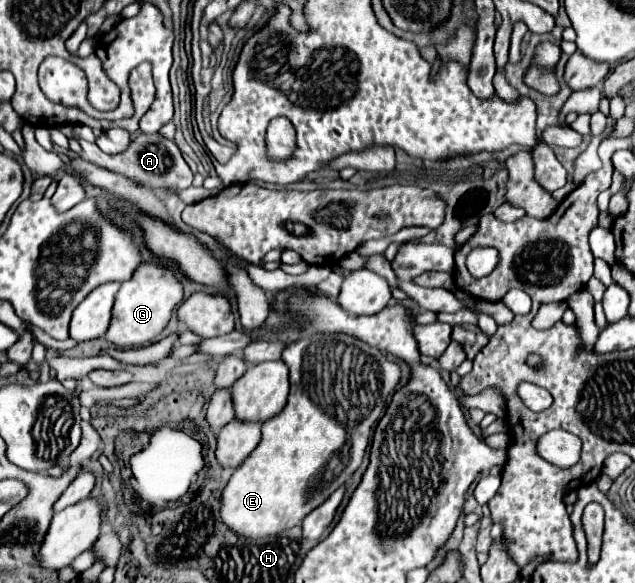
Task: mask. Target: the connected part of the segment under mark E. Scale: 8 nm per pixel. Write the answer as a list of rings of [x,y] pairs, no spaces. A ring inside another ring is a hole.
[[[312,334],[312,336],[306,336],[302,340],[298,340],[296,344],[288,344],[284,354],[282,354],[282,360],[288,364],[290,368],[290,396],[288,396],[288,404],[284,406],[284,410],[276,416],[276,418],[270,418],[268,422],[262,424],[262,440],[260,444],[252,450],[252,454],[234,470],[228,486],[224,488],[224,494],[222,494],[222,520],[228,528],[232,528],[238,536],[244,536],[244,538],[258,538],[258,536],[272,536],[272,534],[278,534],[282,530],[288,530],[296,524],[300,524],[314,508],[318,508],[336,488],[340,488],[354,472],[356,468],[362,464],[362,458],[364,458],[364,452],[368,448],[368,442],[370,442],[370,436],[378,424],[378,420],[382,418],[382,414],[386,412],[388,408],[388,402],[392,400],[394,392],[398,390],[398,382],[400,382],[400,376],[402,376],[402,370],[396,362],[390,362],[386,360],[384,354],[380,354],[376,348],[370,348],[366,346],[364,342],[348,336],[348,334]],[[342,420],[350,420],[350,432],[348,428],[342,424]]]

